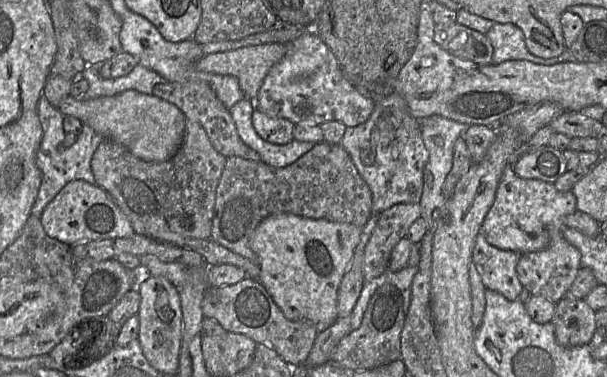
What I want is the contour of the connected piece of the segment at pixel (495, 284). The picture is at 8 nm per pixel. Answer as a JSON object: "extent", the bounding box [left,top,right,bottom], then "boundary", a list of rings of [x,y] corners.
{"extent":[472,232,524,301],"boundary":[[[480,232],[472,251],[472,262],[486,289],[502,294],[509,301],[519,300],[524,288],[518,278],[516,266],[520,254],[490,245]]]}

